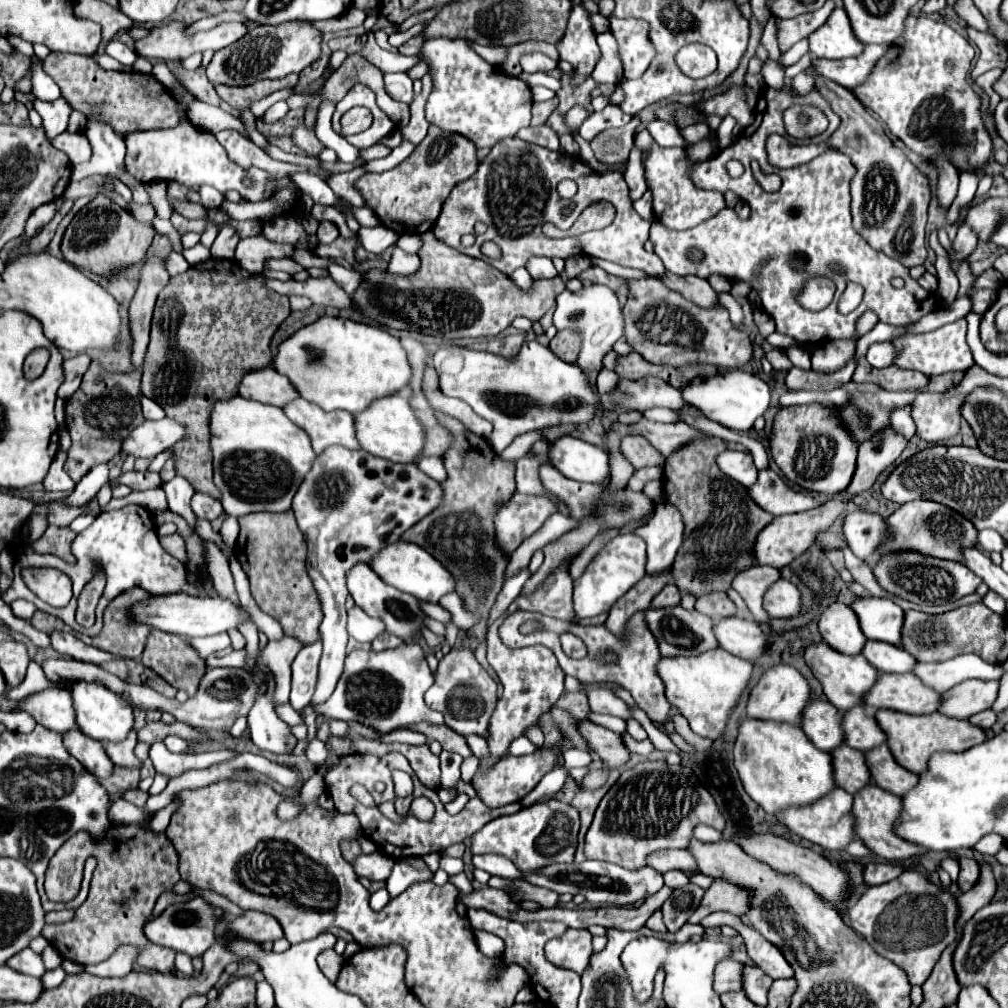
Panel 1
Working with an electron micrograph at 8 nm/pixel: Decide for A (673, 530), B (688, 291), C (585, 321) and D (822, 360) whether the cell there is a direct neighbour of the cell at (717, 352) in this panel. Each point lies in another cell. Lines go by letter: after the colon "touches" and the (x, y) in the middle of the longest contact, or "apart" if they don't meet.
A: apart
B: touches (684, 296)
C: touches (624, 321)
D: apart

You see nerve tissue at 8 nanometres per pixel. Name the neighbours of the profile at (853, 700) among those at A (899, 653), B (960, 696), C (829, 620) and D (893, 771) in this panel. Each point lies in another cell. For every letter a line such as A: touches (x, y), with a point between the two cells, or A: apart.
A: touches (870, 663)
B: apart
C: touches (838, 650)
D: apart

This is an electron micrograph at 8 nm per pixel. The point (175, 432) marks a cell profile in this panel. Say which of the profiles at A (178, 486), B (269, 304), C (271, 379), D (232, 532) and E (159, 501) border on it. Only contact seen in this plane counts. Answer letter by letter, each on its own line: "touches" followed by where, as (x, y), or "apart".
A: apart
B: touches (182, 424)
C: apart
D: apart
E: apart

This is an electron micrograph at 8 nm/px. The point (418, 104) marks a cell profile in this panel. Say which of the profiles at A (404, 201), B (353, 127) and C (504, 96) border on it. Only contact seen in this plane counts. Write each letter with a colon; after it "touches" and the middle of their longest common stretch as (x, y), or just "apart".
A: touches (424, 137)
B: apart
C: touches (427, 98)

